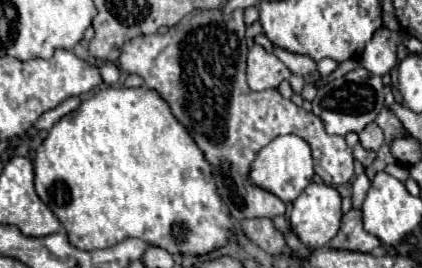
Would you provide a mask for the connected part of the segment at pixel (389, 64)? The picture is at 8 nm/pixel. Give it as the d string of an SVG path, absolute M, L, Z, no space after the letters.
M379 28L363 50L361 66L367 68L369 72L377 74L377 76L389 74L391 68L397 64L397 54L395 52L397 52L399 40L401 40L399 32Z

